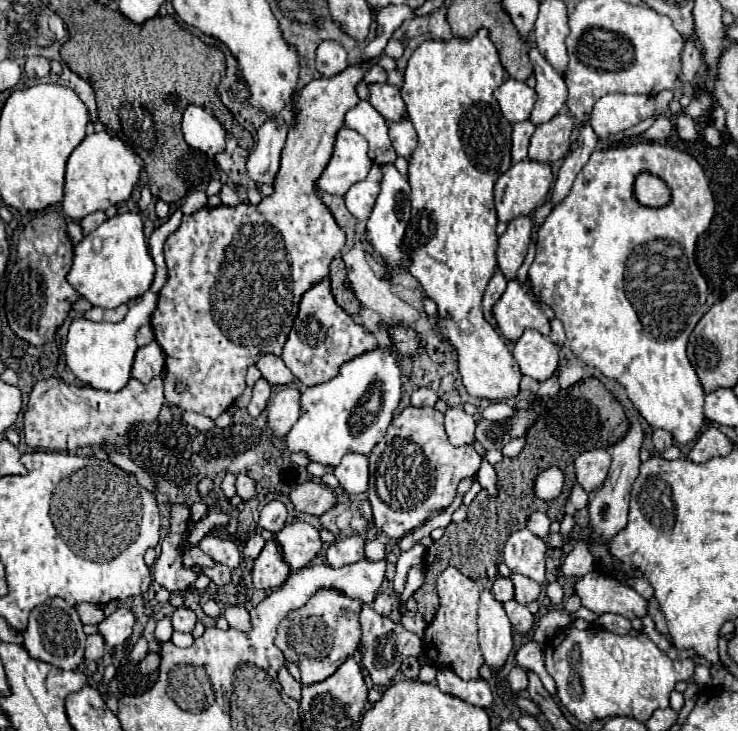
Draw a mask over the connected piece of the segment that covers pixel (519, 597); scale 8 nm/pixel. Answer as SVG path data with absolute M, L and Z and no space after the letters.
M511 574L511 580L513 580L513 586L515 586L515 600L523 606L527 606L529 602L537 600L539 592L541 592L541 586L527 578L527 576L521 576L521 574Z

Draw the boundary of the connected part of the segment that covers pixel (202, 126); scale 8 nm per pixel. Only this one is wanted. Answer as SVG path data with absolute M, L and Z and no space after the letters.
M189 106L183 112L183 136L185 142L207 154L209 158L213 158L215 154L225 150L225 128L217 122L217 118L213 116L211 110L203 108L203 106Z

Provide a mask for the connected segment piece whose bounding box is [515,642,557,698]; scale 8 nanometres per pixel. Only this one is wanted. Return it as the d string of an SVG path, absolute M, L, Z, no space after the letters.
M537 642L523 644L515 654L515 664L525 668L525 670L533 670L541 678L547 692L555 698L555 694L557 694L555 692L555 682L553 682L553 678L547 674L545 666L543 666L543 646L541 644L537 644Z

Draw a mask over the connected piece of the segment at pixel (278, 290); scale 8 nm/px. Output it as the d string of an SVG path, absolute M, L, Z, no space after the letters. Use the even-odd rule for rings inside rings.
M359 64L359 66L347 66L343 72L339 72L333 78L319 78L309 82L301 92L299 98L295 102L295 116L293 122L289 124L289 136L283 148L283 156L281 156L281 168L279 174L275 178L275 192L267 198L261 200L259 206L251 206L251 204L239 204L239 206L217 206L217 208L201 208L189 216L183 216L181 226L167 238L165 244L165 262L167 262L167 270L169 270L169 278L163 286L163 290L159 292L159 302L157 308L153 312L153 332L155 332L155 340L159 342L159 346L165 352L165 376L163 376L163 384L165 384L165 406L173 408L177 406L181 412L189 410L189 412L197 412L203 416L209 416L211 420L215 420L219 414L223 414L225 410L229 410L229 406L237 400L237 396L245 390L245 374L247 368L253 366L257 362L259 356L263 354L275 354L281 356L283 352L283 344L287 342L287 336L291 332L291 324L295 322L295 316L299 314L299 300L303 298L303 292L307 292L307 288L311 288L311 284L319 284L319 280L325 280L329 276L329 264L331 260L339 254L339 250L345 246L345 232L335 224L329 208L321 202L319 192L315 188L315 180L321 176L321 172L325 170L331 152L333 152L333 144L335 144L335 134L337 130L343 126L343 118L347 114L347 110L351 110L353 106L357 106L359 98L355 94L355 86L357 82L363 78L367 70L367 64ZM181 380L187 384L187 390L183 394L175 392L175 382Z

